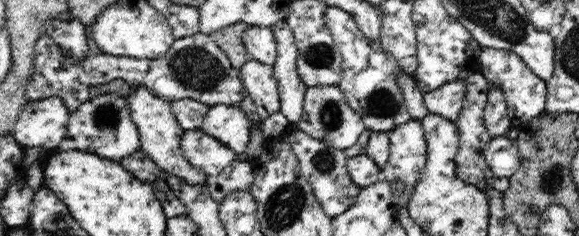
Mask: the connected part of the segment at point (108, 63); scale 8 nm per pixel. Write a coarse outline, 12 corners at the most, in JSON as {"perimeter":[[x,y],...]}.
{"perimeter":[[45,34],[30,100],[71,113],[90,87],[123,79],[169,103],[239,105],[238,70],[211,37],[176,39],[157,59],[77,59]]}

